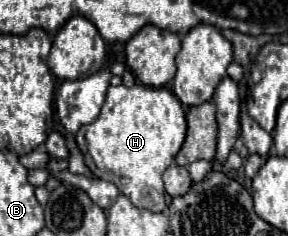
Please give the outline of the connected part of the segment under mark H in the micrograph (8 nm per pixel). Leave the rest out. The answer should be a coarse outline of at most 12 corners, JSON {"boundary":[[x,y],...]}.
{"boundary":[[109,86],[75,144],[133,206],[165,212],[185,140],[171,90]]}

